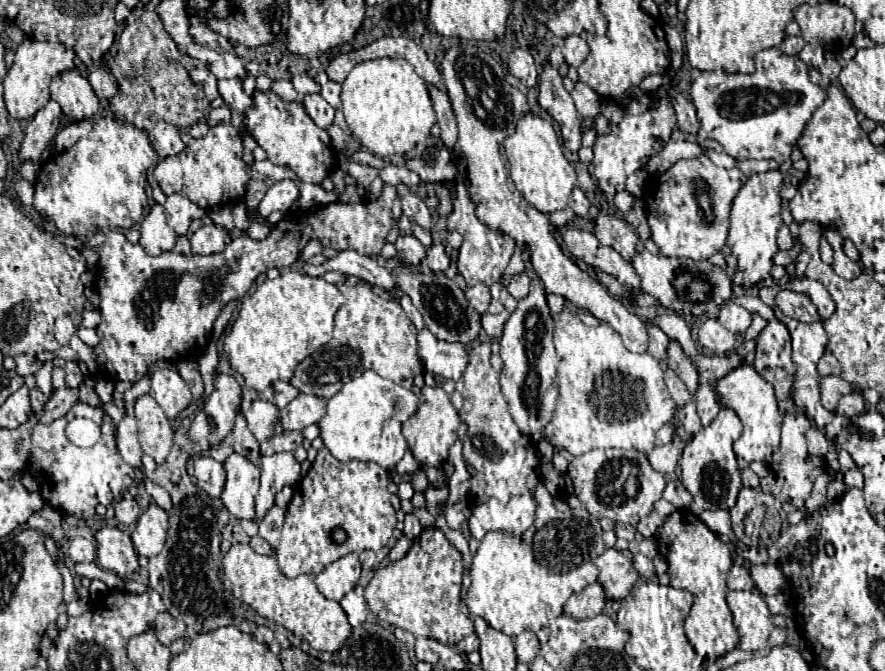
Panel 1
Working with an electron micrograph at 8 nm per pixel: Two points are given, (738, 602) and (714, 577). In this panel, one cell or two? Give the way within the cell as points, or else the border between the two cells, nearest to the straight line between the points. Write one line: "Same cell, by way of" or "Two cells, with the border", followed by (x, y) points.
Two cells, with the border (728, 590), (728, 593), (726, 594), (726, 602), (728, 603), (731, 613), (733, 614), (733, 621), (735, 627), (739, 632), (740, 641), (738, 646)

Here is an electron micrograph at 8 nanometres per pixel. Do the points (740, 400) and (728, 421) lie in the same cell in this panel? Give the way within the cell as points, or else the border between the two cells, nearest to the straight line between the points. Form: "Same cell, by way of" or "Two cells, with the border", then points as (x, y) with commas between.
Two cells, with the border (721, 405), (734, 409), (743, 424), (742, 435), (733, 445), (735, 455), (740, 462)

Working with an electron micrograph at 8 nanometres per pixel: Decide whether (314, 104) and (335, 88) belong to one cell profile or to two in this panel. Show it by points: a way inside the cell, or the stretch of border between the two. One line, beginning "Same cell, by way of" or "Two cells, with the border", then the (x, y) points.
Two cells, with the border (320, 93), (321, 97), (323, 97), (323, 99), (325, 99), (325, 101), (327, 101), (329, 105), (332, 105), (336, 110)

